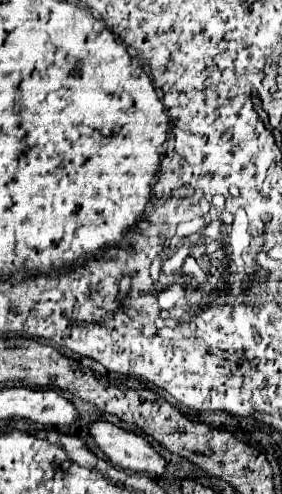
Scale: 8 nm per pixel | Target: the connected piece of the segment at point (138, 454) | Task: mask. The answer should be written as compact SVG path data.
M108 421L92 423L90 435L114 465L138 473L150 473L154 477L164 475L164 457L158 451L154 451L154 447L144 437L120 429Z

